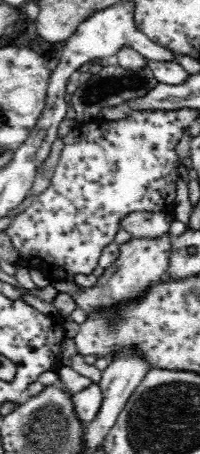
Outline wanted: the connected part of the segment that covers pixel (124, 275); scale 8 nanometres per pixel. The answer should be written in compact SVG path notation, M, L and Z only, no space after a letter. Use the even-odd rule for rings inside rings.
M170 232L156 238L131 237L125 243L118 245L119 256L103 270L93 287L78 286L73 279L51 281L58 293L67 293L76 303L76 307L86 312L97 308L110 308L127 300L143 295L149 287L153 287L167 272L171 263L173 235Z

